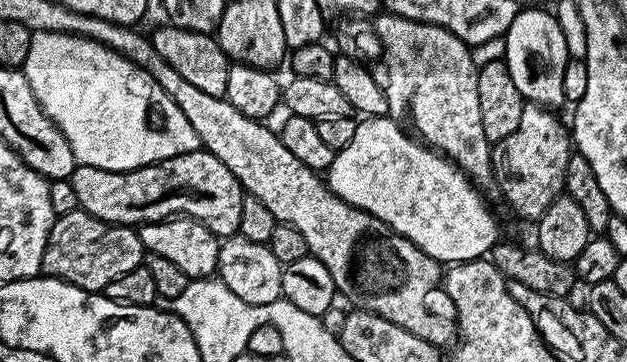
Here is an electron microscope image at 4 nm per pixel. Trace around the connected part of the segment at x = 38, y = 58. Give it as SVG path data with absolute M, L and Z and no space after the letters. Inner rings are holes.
M58 32L33 34L30 52L26 52L22 69L26 80L30 80L30 88L38 104L49 120L66 136L81 166L114 172L137 170L201 149L198 132L190 128L190 120L182 116L182 108L178 108L178 104L174 104L174 100L162 92L154 76L94 40Z

